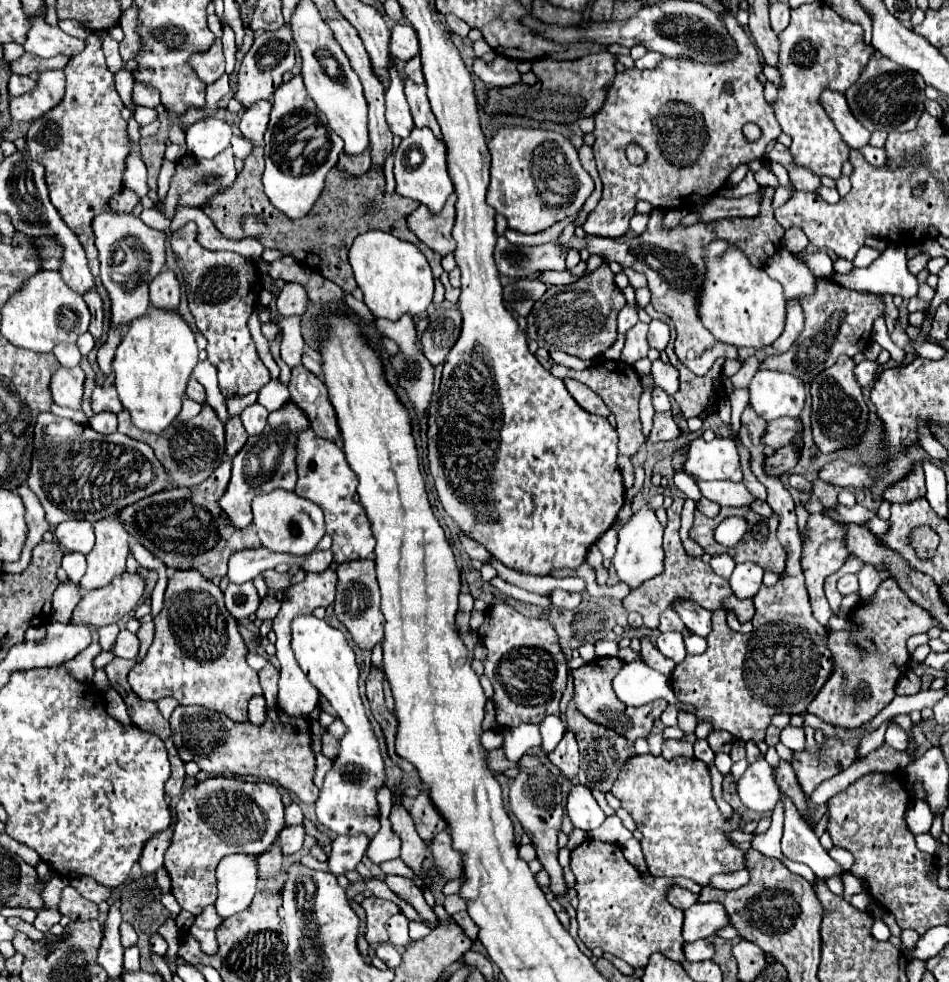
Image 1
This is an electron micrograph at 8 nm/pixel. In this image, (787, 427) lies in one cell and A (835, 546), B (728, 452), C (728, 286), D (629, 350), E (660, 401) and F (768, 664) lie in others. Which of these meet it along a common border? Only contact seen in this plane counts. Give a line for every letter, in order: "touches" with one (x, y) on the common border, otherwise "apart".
A: apart
B: apart
C: apart
D: apart
E: apart
F: touches (763, 434)

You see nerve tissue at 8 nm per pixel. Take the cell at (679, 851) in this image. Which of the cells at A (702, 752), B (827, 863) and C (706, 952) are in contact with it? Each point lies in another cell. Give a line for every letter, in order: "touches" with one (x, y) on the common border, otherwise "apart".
A: touches (701, 761)
B: apart
C: apart

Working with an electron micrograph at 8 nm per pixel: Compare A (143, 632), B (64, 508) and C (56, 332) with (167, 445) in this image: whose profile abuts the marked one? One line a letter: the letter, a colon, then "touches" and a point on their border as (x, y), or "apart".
A: apart
B: touches (153, 453)
C: apart

